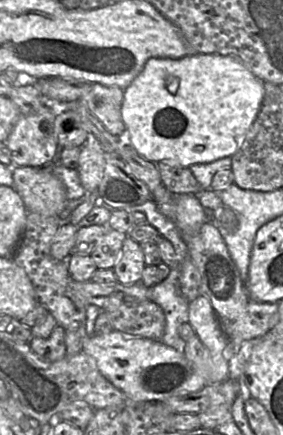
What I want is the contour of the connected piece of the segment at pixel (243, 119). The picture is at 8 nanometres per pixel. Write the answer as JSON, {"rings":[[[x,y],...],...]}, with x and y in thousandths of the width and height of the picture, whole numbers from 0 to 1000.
{"rings":[[[809,126],[537,131],[438,205],[428,264],[459,329],[505,363],[668,384],[827,356],[912,264],[933,216],[933,186]]]}

